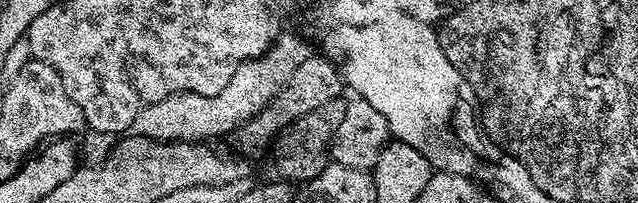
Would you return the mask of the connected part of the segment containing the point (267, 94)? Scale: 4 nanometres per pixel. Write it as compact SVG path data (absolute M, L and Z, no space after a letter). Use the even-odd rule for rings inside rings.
M289 30L282 31L277 41L259 58L245 60L231 74L231 82L214 96L194 92L180 92L147 106L135 118L132 131L138 136L152 140L180 140L182 142L209 142L212 136L232 133L247 123L252 116L258 116L273 101L288 79L311 55L309 44L301 36Z

